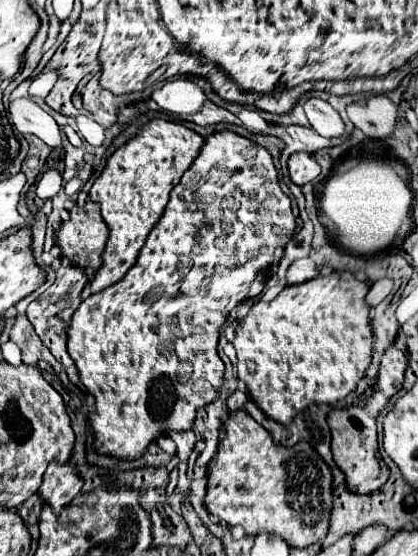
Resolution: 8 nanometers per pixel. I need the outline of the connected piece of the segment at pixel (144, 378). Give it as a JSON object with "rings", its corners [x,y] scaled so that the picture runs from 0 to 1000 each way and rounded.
{"rings":[[[541,232],[493,246],[493,254],[478,268],[478,279],[464,286],[459,300],[435,315],[431,329],[411,340],[397,379],[383,390],[383,397],[373,401],[368,415],[359,415],[349,441],[340,444],[335,459],[330,459],[325,477],[297,495],[297,502],[287,502],[268,516],[249,520],[244,527],[220,527],[215,534],[206,534],[196,541],[196,549],[182,556],[172,581],[163,588],[163,635],[187,660],[187,671],[191,671],[201,696],[230,718],[230,743],[215,750],[215,761],[220,761],[225,779],[230,779],[225,804],[234,811],[278,818],[287,826],[325,826],[349,811],[354,797],[364,797],[373,786],[392,782],[397,775],[455,772],[459,761],[464,761],[469,739],[478,732],[507,725],[512,718],[522,718],[526,700],[531,700],[531,682],[536,682],[536,653],[531,653],[522,628],[517,628],[526,592],[541,581],[550,559],[569,545],[627,527],[627,520],[632,520],[632,513],[646,498],[646,487],[651,487],[651,477],[656,477],[656,466],[660,466],[660,451],[684,444],[684,437],[703,423],[703,412],[708,412],[708,390],[703,390],[699,372],[694,372],[694,354],[670,340],[665,308],[656,300],[646,272],[632,268],[627,261],[617,261],[617,257],[608,257],[608,254],[560,239],[560,236],[541,236]]]}

